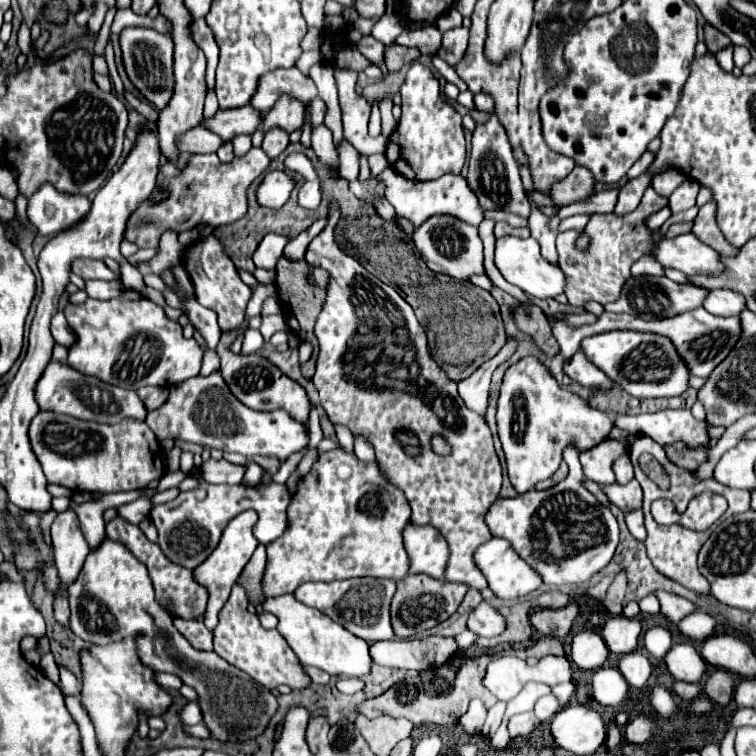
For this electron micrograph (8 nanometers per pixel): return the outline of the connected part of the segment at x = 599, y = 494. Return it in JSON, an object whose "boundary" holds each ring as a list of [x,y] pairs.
{"boundary":[[[584,478],[584,480],[582,480],[582,486],[584,486],[588,492],[592,492],[592,494],[598,498],[598,502],[602,502],[604,506],[608,506],[608,498],[606,498],[606,496],[604,496],[604,492],[600,490],[602,486],[598,486],[596,482],[592,482],[592,480],[588,480],[588,478]]]}

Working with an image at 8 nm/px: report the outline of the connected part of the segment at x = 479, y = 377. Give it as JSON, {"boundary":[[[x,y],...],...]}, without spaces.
{"boundary":[[[508,338],[508,342],[504,344],[504,348],[502,348],[494,358],[490,358],[490,360],[488,360],[484,366],[480,366],[474,374],[470,374],[468,378],[464,378],[464,380],[458,382],[460,396],[462,396],[462,400],[466,402],[468,408],[472,408],[472,410],[478,412],[478,414],[486,414],[490,376],[492,376],[492,372],[494,372],[502,362],[506,362],[508,358],[512,358],[512,354],[516,352],[516,348],[518,348],[518,340]]]}

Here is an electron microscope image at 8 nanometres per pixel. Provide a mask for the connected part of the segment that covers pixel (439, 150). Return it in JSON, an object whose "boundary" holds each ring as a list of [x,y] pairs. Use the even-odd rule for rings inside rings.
{"boundary":[[[414,62],[408,70],[406,82],[400,88],[402,94],[402,118],[388,138],[386,160],[408,180],[428,182],[444,174],[460,174],[466,162],[466,140],[462,116],[452,108],[452,104],[440,96],[440,84],[430,72],[430,68]],[[394,152],[398,158],[394,160]]]}

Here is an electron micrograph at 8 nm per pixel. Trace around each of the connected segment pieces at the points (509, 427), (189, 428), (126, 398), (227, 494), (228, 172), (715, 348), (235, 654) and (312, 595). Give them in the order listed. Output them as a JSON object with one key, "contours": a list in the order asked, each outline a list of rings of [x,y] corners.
{"contours":[[[[526,356],[506,370],[496,410],[508,476],[518,494],[532,490],[558,470],[564,446],[576,444],[580,450],[588,450],[600,444],[614,426],[606,412],[592,408],[584,398],[560,386],[548,366],[534,356]]],[[[220,372],[212,376],[196,376],[184,384],[170,388],[170,400],[148,414],[146,424],[152,428],[158,440],[178,438],[186,442],[196,442],[206,448],[218,448],[222,452],[238,452],[246,458],[250,456],[274,456],[286,460],[290,454],[300,452],[308,446],[308,430],[302,422],[296,422],[288,412],[256,412],[238,402],[228,386],[224,384]]],[[[54,360],[48,364],[44,376],[40,378],[40,384],[36,388],[36,400],[40,404],[40,410],[54,410],[78,420],[90,420],[98,424],[120,424],[126,418],[144,422],[148,414],[144,402],[134,390],[122,390],[104,384],[92,376],[80,376],[80,372],[66,368],[66,364],[58,364]]],[[[200,480],[198,490],[182,492],[172,504],[164,502],[152,508],[150,518],[158,530],[158,544],[168,560],[184,568],[200,566],[218,546],[224,530],[240,512],[256,510],[258,521],[253,527],[253,534],[264,545],[276,540],[286,530],[286,508],[290,504],[290,494],[284,484],[266,484],[266,486],[212,486]]],[[[252,148],[246,156],[234,158],[230,164],[222,164],[216,154],[200,154],[192,156],[188,166],[176,178],[158,176],[158,184],[170,190],[170,198],[162,204],[150,206],[146,200],[128,220],[126,240],[136,242],[140,248],[158,250],[158,240],[164,230],[192,230],[200,222],[208,222],[210,226],[224,226],[240,220],[248,212],[248,186],[268,168],[270,158],[262,148]]],[[[696,308],[692,312],[684,312],[680,316],[672,316],[668,320],[644,320],[640,316],[632,316],[632,314],[612,314],[612,312],[604,312],[596,324],[590,326],[582,326],[582,328],[570,328],[562,322],[562,314],[556,314],[554,320],[554,336],[560,344],[560,352],[564,354],[564,358],[568,360],[568,356],[574,356],[578,352],[578,346],[584,338],[600,334],[600,332],[610,332],[610,330],[638,330],[638,332],[656,332],[662,336],[668,336],[670,340],[676,342],[676,350],[680,352],[680,356],[684,356],[684,360],[688,360],[688,368],[692,368],[694,376],[702,376],[708,378],[712,374],[712,370],[732,352],[732,348],[738,344],[740,336],[742,336],[742,326],[740,326],[740,316],[730,316],[730,318],[722,318],[722,316],[714,316],[704,308]]],[[[234,584],[228,602],[220,610],[220,624],[214,630],[214,652],[268,690],[274,690],[280,684],[288,684],[290,688],[304,688],[310,684],[310,678],[304,674],[294,650],[282,634],[262,628],[260,620],[246,610],[246,594],[242,594],[242,586],[238,584]]],[[[348,578],[336,582],[306,582],[294,594],[300,602],[318,608],[326,616],[332,616],[338,624],[348,628],[352,634],[376,642],[376,640],[392,640],[394,630],[390,624],[390,600],[396,592],[396,584],[392,580],[382,578]]]]}

